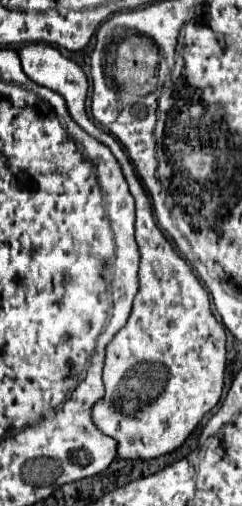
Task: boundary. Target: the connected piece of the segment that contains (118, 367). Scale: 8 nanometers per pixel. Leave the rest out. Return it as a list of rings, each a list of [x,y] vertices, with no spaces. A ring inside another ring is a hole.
[[[47,44],[19,48],[23,72],[39,86],[61,94],[71,118],[95,140],[103,142],[123,168],[123,176],[135,198],[135,240],[141,252],[139,292],[133,312],[115,338],[107,344],[103,384],[105,396],[93,404],[93,424],[117,440],[117,456],[125,460],[151,460],[177,450],[199,420],[219,402],[225,380],[225,328],[211,312],[209,294],[193,274],[191,266],[175,252],[155,224],[151,202],[119,142],[97,128],[87,112],[87,76],[73,60]],[[161,364],[161,366],[143,366]]]

